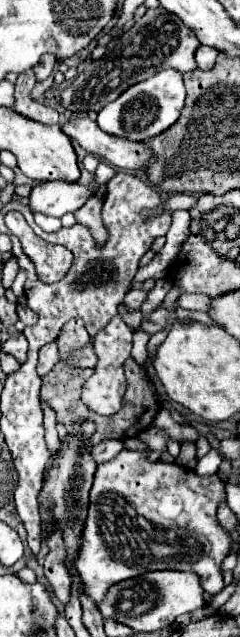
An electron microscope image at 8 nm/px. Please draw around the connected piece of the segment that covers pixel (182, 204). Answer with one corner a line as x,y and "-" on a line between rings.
173,194
171,198
165,200
165,208
169,212
175,210
191,210
197,204
197,196
195,194

